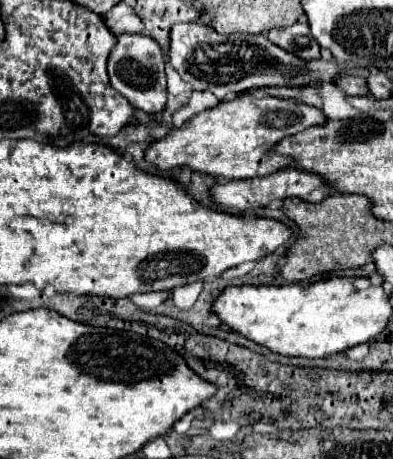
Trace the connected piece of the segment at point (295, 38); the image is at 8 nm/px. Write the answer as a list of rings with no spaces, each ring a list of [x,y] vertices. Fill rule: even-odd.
[[[298,21],[286,29],[272,29],[268,33],[268,39],[288,53],[302,57],[302,61],[314,61],[320,57],[320,45],[314,41],[308,23]]]

